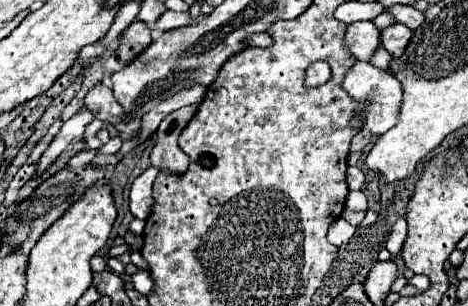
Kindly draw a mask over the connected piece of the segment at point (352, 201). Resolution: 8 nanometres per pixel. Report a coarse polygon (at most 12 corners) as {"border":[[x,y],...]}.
{"border":[[361,190],[349,194],[347,210],[367,210],[367,198]]}

